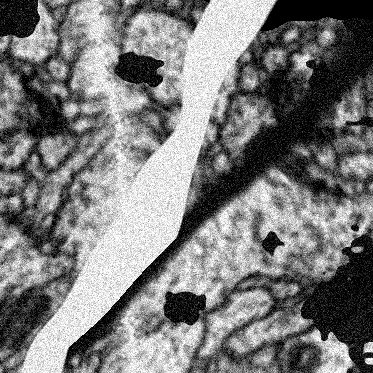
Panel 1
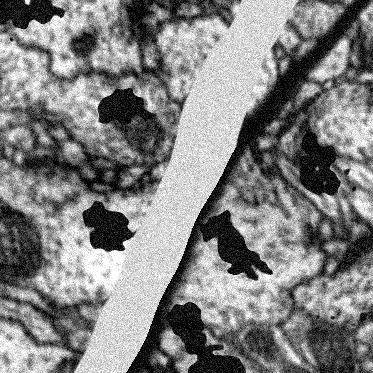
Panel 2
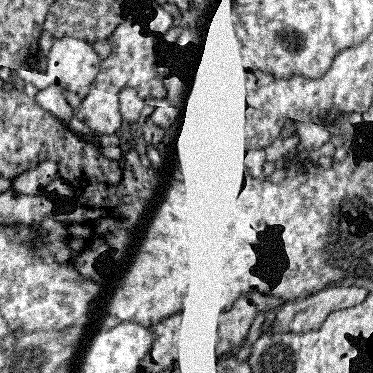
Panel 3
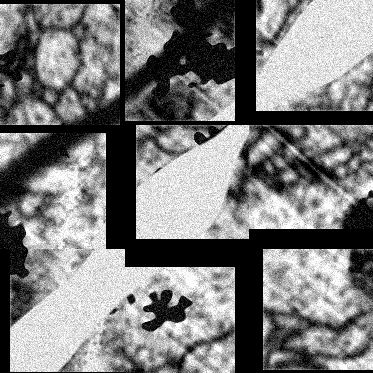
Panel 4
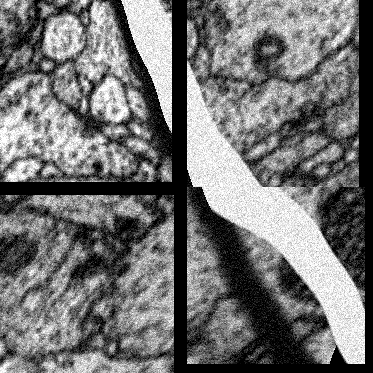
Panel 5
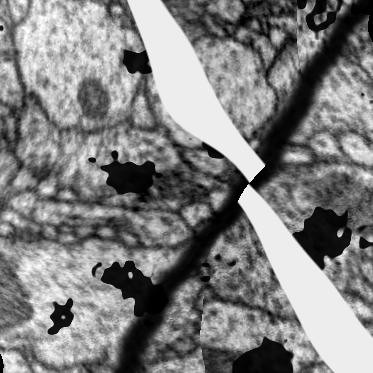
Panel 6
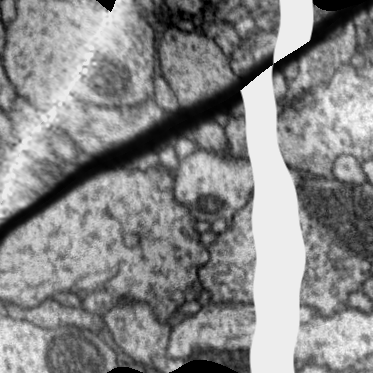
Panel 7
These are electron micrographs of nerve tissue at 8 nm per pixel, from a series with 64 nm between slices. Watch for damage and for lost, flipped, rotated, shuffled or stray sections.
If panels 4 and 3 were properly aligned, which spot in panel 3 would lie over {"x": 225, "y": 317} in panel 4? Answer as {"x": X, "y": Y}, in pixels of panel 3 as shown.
{"x": 235, "y": 287}

